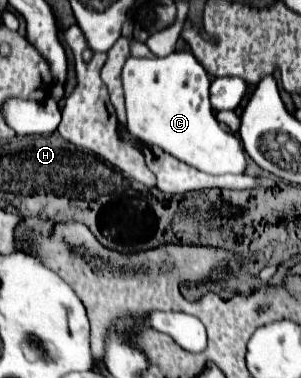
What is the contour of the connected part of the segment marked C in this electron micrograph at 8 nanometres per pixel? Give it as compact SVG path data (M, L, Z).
M174 51L168 57L152 59L130 57L122 69L122 87L130 111L128 133L134 139L152 143L204 173L242 175L246 171L244 147L216 121L210 107L208 75L192 53Z

